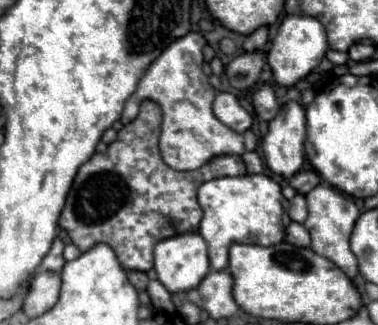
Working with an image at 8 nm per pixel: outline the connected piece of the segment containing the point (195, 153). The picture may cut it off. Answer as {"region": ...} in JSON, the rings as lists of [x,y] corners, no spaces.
{"region":[[[188,32],[186,36],[172,42],[146,70],[140,78],[136,92],[126,100],[120,122],[128,124],[136,118],[142,100],[154,100],[162,106],[162,134],[160,134],[160,154],[162,160],[172,170],[196,170],[214,156],[224,154],[244,154],[242,134],[224,126],[212,112],[212,102],[216,90],[210,86],[206,74],[202,72],[202,48],[206,40],[198,32]]]}

